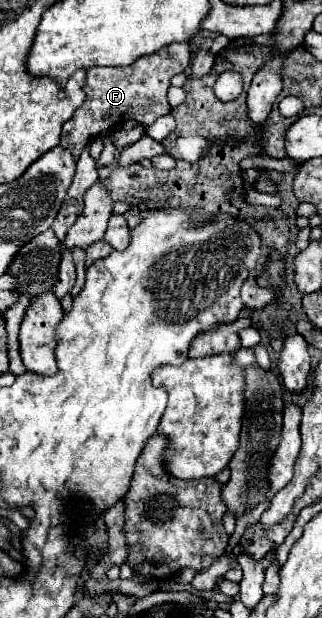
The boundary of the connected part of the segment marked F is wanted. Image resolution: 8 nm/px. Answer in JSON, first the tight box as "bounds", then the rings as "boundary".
{"bounds":[61,43,189,159],"boundary":[[[173,43],[165,45],[165,49],[159,49],[157,53],[139,57],[133,65],[125,69],[111,69],[111,67],[93,67],[87,71],[85,77],[85,103],[73,113],[73,117],[63,125],[61,133],[61,147],[69,149],[79,159],[85,145],[105,135],[109,129],[123,121],[135,121],[139,125],[153,125],[159,117],[167,115],[171,111],[171,105],[167,101],[167,89],[171,87],[171,77],[177,73],[183,73],[189,67],[189,43]]]}

